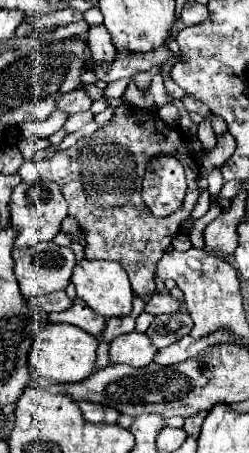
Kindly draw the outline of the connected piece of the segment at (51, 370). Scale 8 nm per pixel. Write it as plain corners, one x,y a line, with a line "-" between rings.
48,324
36,338
30,350
30,366
54,382
80,382
94,372
98,338
68,324

